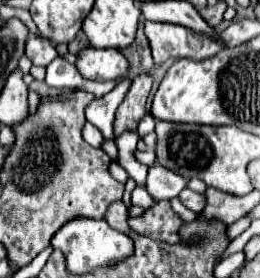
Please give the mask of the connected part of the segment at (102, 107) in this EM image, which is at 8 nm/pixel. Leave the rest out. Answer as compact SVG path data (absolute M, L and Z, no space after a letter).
M131 79L121 81L111 93L107 93L101 99L93 99L85 109L87 121L93 123L103 133L103 137L107 137L107 139L115 139L115 135L113 135L113 115L115 115L115 109L119 107L119 103L123 101L129 85L131 85Z

